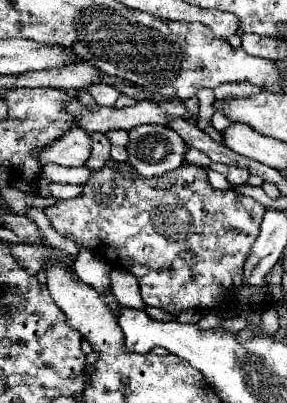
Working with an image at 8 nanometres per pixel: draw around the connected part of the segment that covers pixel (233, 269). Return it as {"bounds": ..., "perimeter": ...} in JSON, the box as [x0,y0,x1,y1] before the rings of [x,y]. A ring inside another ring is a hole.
{"bounds":[45,161,265,315],"perimeter":[[[109,161],[91,175],[77,199],[61,199],[47,207],[45,215],[59,235],[71,235],[87,249],[97,247],[99,241],[107,261],[119,261],[125,271],[137,277],[141,297],[147,305],[177,315],[187,309],[221,309],[229,299],[229,293],[241,289],[243,263],[259,234],[265,207],[235,189],[213,189],[205,169],[193,163],[183,163],[175,171],[169,171],[169,175],[153,179],[135,175],[131,179],[131,175],[121,175],[117,171],[115,161]]]}

